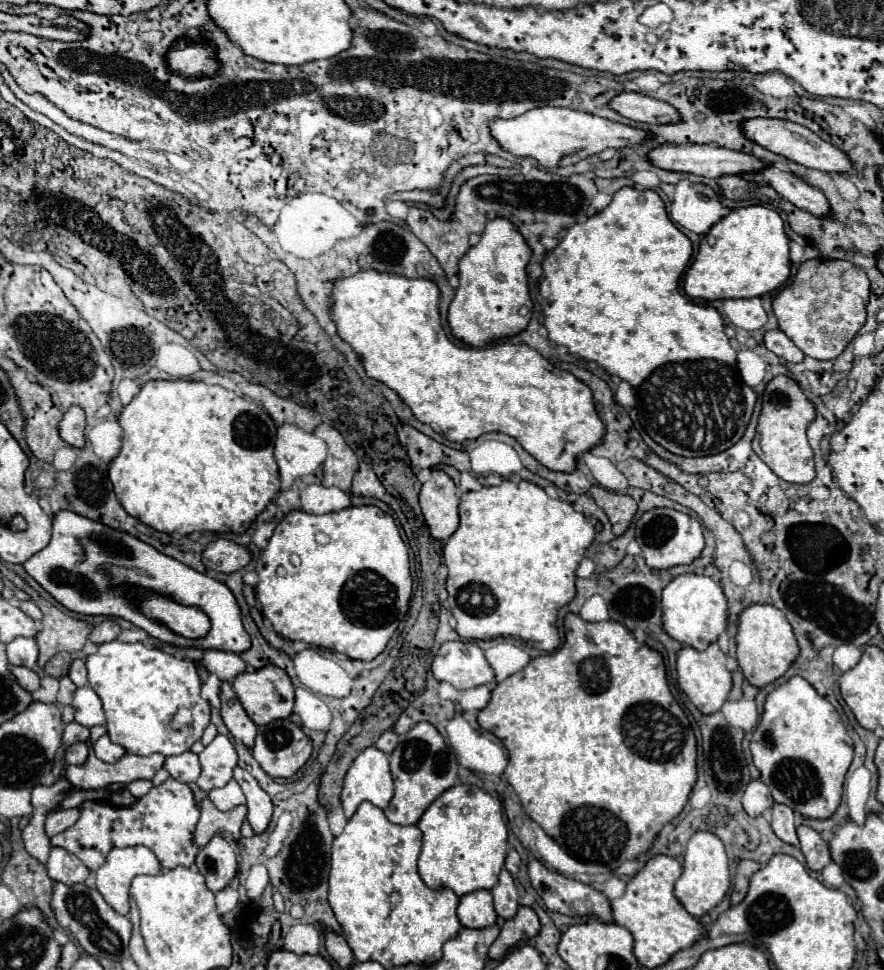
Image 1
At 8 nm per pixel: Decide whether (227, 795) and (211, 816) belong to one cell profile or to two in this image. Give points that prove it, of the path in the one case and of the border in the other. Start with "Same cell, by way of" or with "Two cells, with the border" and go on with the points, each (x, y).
Two cells, with the border (207, 799), (210, 799), (216, 805), (216, 808), (218, 808), (218, 810), (224, 812), (227, 812), (228, 810), (233, 810), (238, 806), (245, 805)

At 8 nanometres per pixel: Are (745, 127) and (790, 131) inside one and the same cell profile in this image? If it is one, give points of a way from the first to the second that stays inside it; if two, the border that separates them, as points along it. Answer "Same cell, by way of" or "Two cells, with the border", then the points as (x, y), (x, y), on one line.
Same cell, by way of (767, 133)

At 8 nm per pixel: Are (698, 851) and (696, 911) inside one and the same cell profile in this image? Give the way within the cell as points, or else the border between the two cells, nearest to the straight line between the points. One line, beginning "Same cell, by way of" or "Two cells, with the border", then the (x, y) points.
Same cell, by way of (692, 900)

